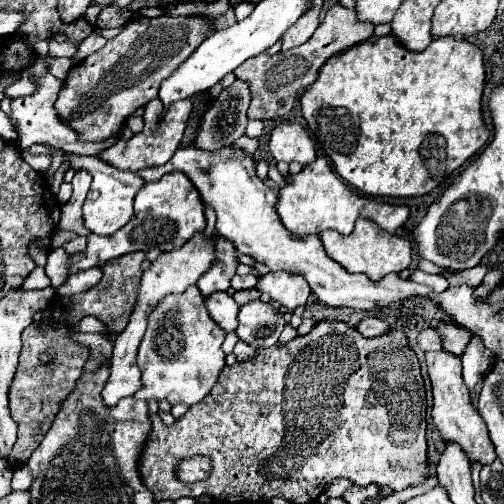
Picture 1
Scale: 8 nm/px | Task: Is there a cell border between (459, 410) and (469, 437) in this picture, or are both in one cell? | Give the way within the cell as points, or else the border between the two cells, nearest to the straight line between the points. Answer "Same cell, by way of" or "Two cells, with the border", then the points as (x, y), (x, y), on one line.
Same cell, by way of (467, 424)

